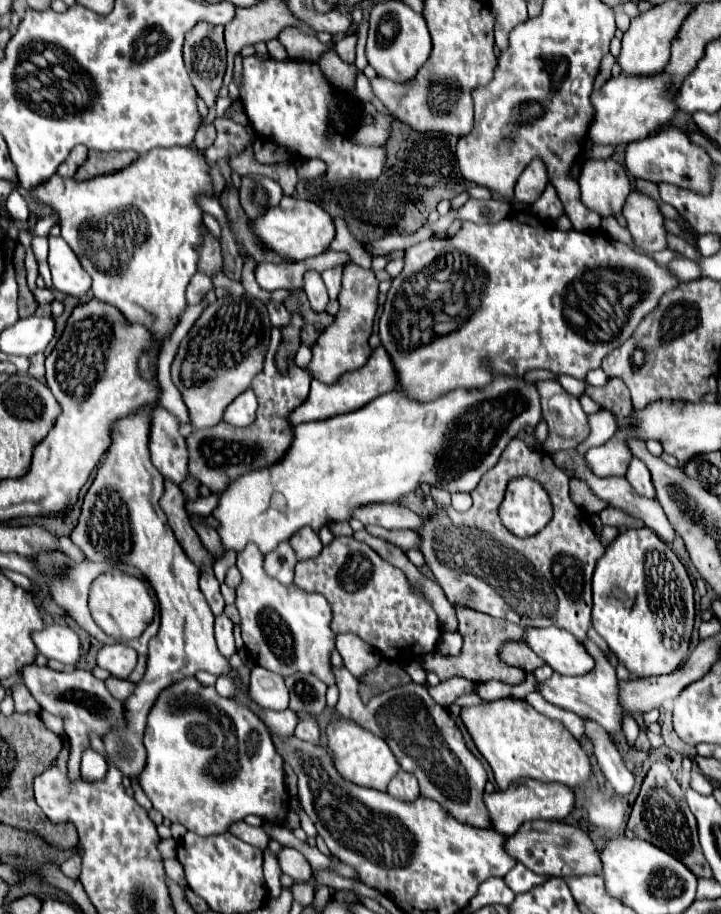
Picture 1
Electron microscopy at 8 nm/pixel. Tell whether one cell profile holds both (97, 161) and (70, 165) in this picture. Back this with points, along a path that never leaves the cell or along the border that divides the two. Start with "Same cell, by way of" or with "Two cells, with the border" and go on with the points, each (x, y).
Two cells, with the border (73, 177), (78, 168), (88, 159), (90, 150)

